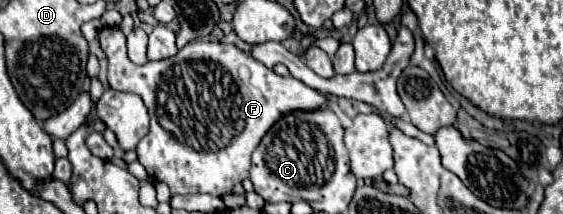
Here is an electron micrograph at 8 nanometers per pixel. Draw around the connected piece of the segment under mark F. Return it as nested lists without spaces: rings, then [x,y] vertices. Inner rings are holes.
[[[104,27],[98,35],[100,39],[100,47],[108,59],[108,83],[112,89],[116,91],[128,91],[128,93],[136,93],[142,97],[144,105],[148,107],[148,113],[150,113],[150,133],[140,141],[140,147],[136,149],[138,151],[138,161],[146,167],[148,175],[158,179],[158,181],[164,181],[168,187],[170,187],[170,193],[172,195],[186,195],[186,193],[210,193],[210,195],[216,195],[216,197],[224,197],[224,195],[232,195],[234,193],[234,185],[240,183],[242,179],[248,177],[248,171],[250,171],[250,155],[252,151],[258,147],[258,143],[262,141],[262,137],[266,135],[266,131],[270,131],[270,127],[274,123],[278,123],[278,119],[282,119],[282,115],[290,113],[290,111],[316,111],[316,109],[324,109],[328,107],[328,99],[326,95],[322,95],[320,91],[316,89],[310,89],[308,85],[304,85],[302,81],[294,79],[294,77],[282,77],[282,75],[276,75],[272,69],[268,69],[264,63],[258,63],[250,53],[244,53],[240,49],[236,49],[234,45],[228,45],[228,43],[212,43],[212,41],[194,41],[194,43],[188,43],[186,47],[180,49],[180,53],[176,53],[174,57],[170,59],[162,59],[162,61],[148,61],[146,65],[138,67],[134,65],[128,55],[126,55],[126,35],[118,29],[118,27]]]

